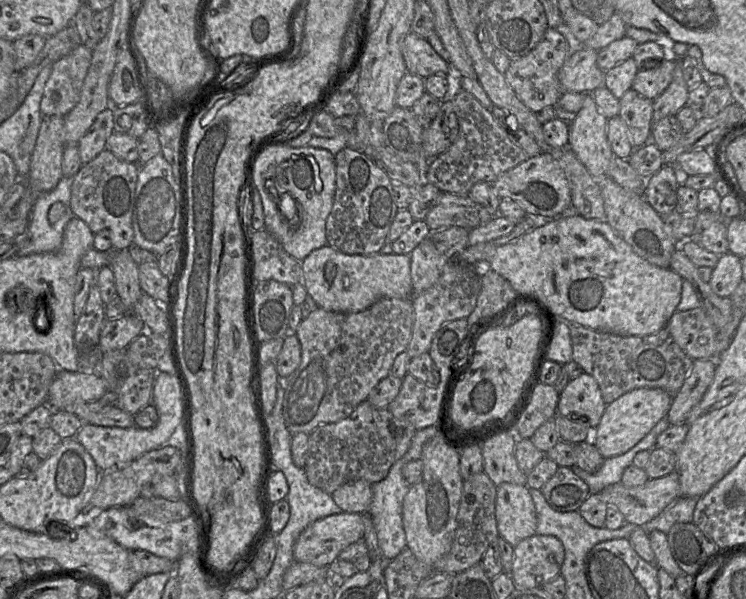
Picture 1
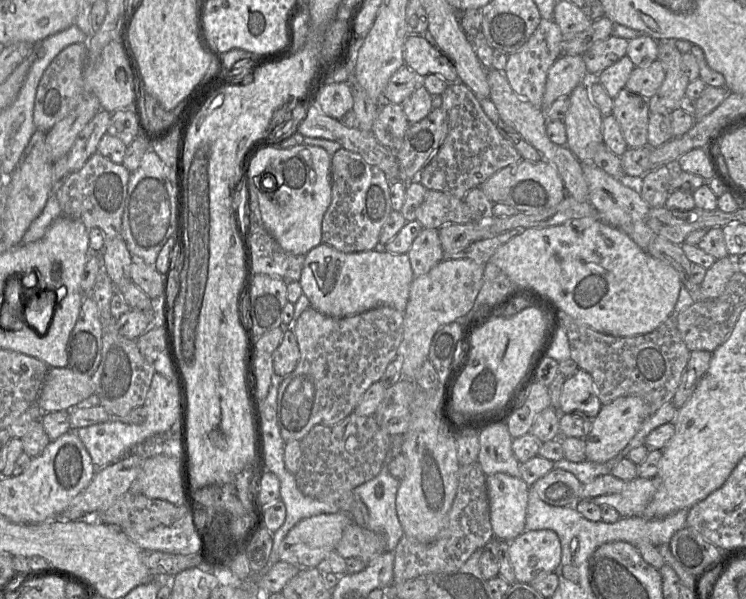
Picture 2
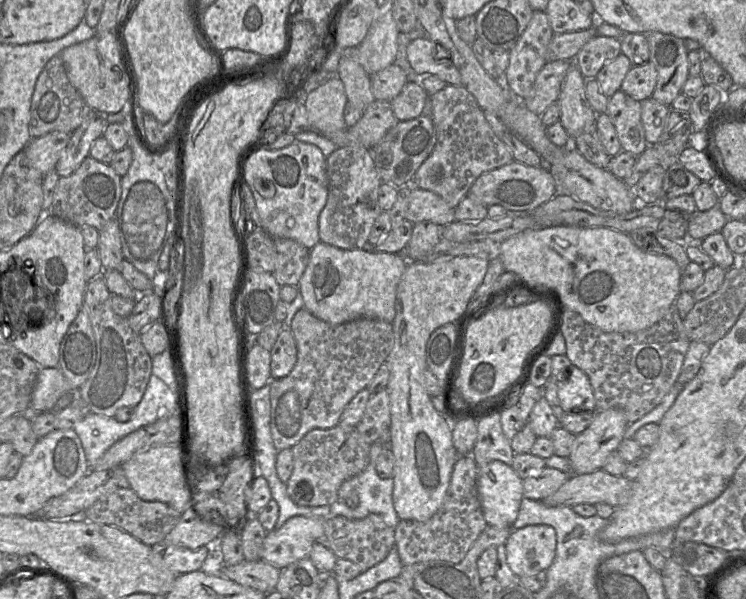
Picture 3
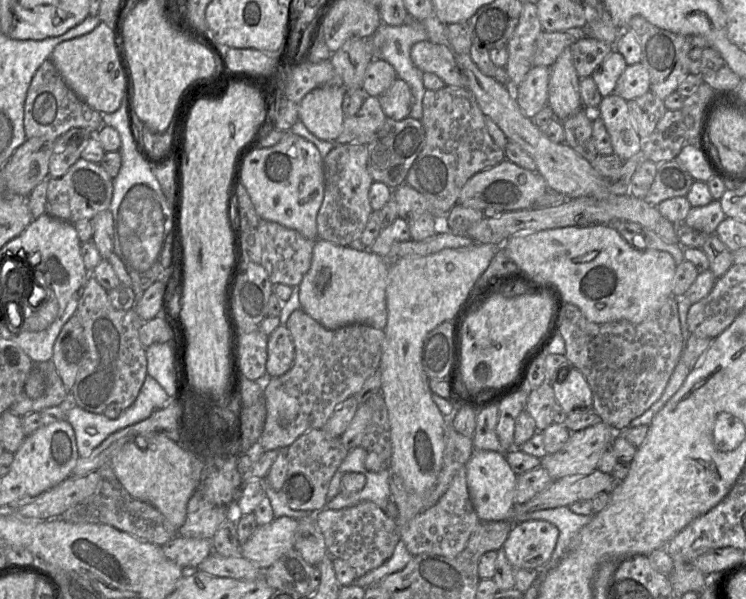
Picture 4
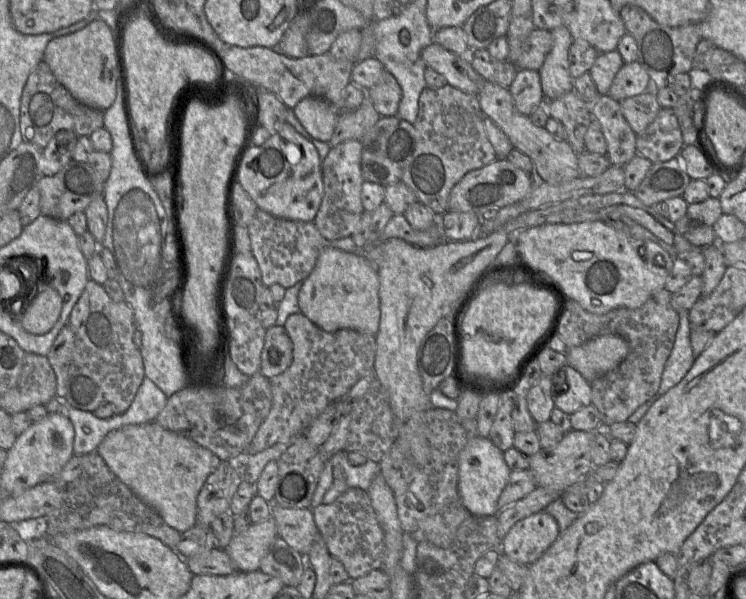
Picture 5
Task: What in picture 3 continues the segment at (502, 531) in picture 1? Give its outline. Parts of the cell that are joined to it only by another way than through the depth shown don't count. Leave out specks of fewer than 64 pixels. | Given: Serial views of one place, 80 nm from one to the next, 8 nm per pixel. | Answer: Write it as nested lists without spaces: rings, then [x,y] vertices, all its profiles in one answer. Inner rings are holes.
[[[501,461],[478,467],[476,486],[487,525],[512,528],[523,500],[522,479]]]

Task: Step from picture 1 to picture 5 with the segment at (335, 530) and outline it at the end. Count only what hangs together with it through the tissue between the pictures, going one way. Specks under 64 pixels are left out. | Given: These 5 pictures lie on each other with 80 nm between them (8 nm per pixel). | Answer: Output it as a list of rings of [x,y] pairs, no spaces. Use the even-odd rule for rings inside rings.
[[[270,518],[259,524],[252,523],[245,531],[236,533],[224,550],[237,571],[259,570],[261,559],[277,536],[276,524]]]

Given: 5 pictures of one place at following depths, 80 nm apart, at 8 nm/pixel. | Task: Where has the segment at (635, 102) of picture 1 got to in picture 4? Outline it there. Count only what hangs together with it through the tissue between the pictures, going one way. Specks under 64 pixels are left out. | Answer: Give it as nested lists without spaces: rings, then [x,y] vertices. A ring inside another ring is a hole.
[[[612,93],[602,98],[598,110],[610,135],[614,154],[629,159],[639,153],[641,137],[631,119],[628,101]]]

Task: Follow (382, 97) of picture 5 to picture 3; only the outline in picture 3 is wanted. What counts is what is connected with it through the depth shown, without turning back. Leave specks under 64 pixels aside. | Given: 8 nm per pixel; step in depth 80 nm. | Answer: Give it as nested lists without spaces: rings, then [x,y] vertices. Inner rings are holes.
[[[408,81],[390,104],[396,118],[399,121],[407,121],[421,116],[428,97],[430,96],[421,81]]]

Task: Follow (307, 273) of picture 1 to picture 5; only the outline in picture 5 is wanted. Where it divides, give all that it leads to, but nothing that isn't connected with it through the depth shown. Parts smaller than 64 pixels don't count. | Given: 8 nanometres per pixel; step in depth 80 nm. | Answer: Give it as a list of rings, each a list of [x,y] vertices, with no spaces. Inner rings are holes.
[[[329,245],[320,251],[315,267],[298,293],[300,312],[325,332],[352,329],[376,335],[380,323],[377,267],[361,253],[344,252]]]

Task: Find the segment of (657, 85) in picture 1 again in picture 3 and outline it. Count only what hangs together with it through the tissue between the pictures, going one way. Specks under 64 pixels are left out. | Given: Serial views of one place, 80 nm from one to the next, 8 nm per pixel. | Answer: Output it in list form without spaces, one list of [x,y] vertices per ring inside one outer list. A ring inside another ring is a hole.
[[[646,62],[634,65],[626,74],[620,90],[635,100],[650,98],[657,84],[657,71],[653,64]]]

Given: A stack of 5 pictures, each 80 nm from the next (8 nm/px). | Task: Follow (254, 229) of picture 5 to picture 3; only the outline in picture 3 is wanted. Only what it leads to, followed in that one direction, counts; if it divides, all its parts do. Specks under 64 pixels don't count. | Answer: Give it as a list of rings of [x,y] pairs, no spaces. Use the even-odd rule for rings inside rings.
[[[273,238],[276,250],[276,268],[272,273],[280,286],[296,286],[307,267],[310,249],[300,243],[283,238]]]

